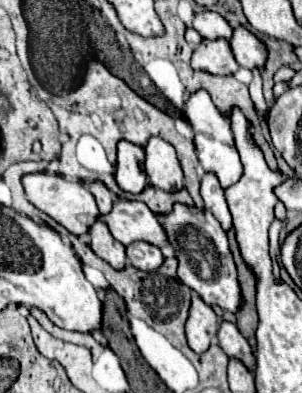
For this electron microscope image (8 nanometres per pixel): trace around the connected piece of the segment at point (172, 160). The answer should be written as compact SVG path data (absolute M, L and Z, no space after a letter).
M150 138L144 152L146 152L148 182L154 188L166 192L176 192L184 188L184 174L172 144L164 142L162 138Z

